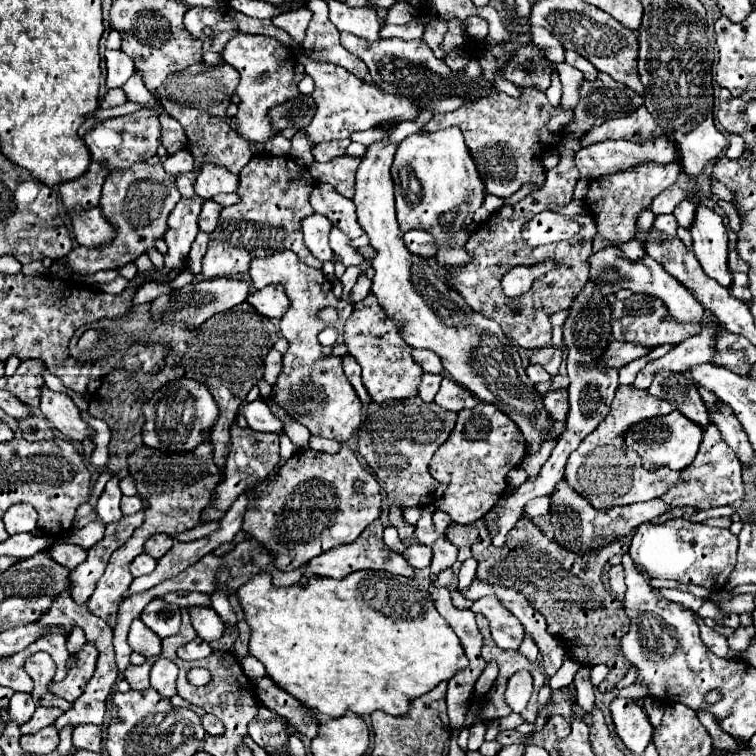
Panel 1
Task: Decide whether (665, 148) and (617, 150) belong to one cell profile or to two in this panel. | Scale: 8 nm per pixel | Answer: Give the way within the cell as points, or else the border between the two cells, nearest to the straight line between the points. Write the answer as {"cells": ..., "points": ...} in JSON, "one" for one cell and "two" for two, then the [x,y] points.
{"cells":"one","points":[[641,153]]}

